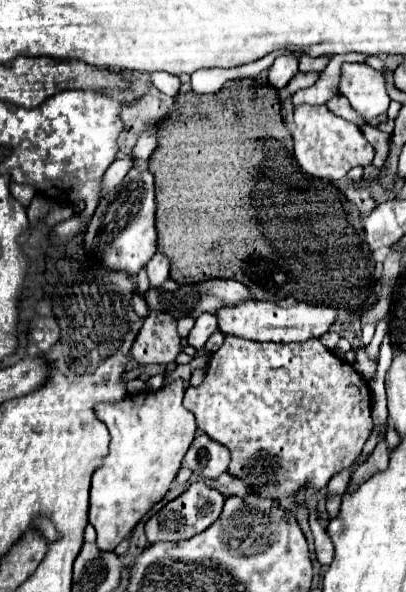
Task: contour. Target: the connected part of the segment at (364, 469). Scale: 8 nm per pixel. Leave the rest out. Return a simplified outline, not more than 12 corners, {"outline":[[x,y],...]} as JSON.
{"outline":[[387,422],[375,450],[351,474],[347,490],[355,490],[375,472],[387,468]]}

